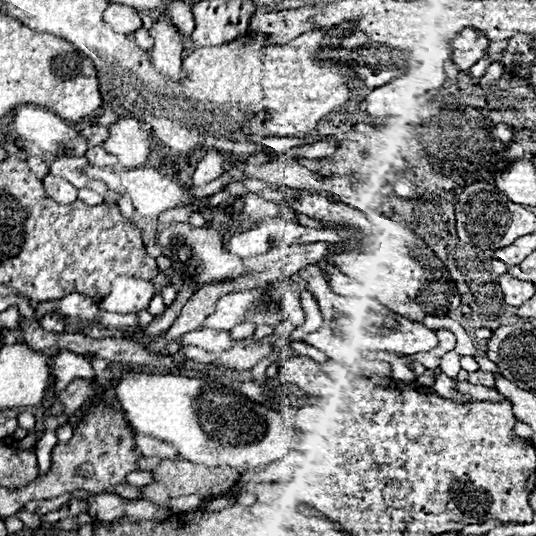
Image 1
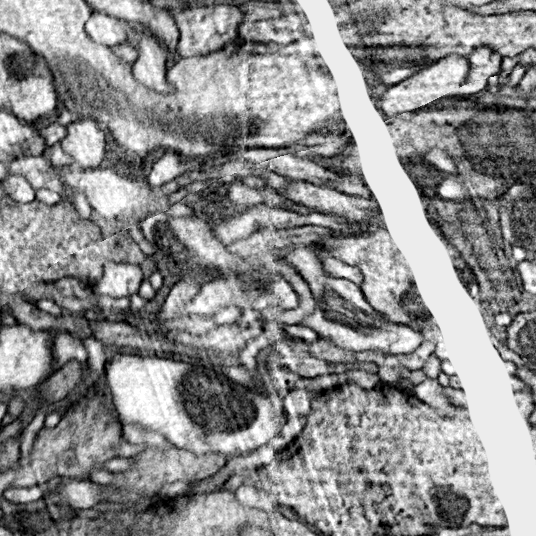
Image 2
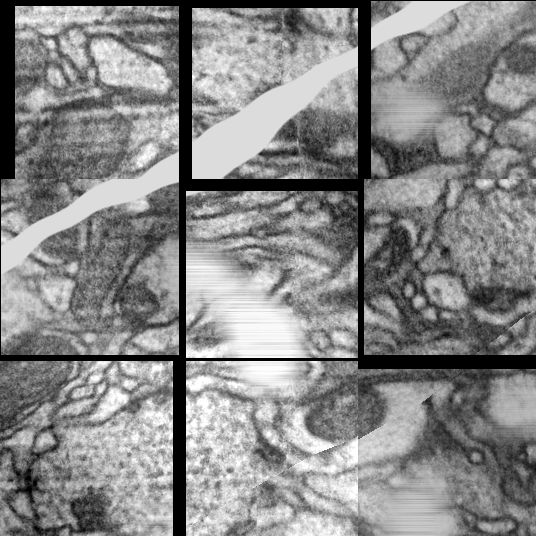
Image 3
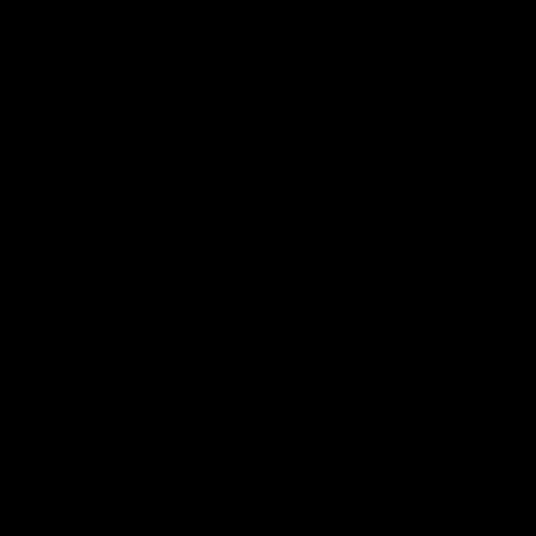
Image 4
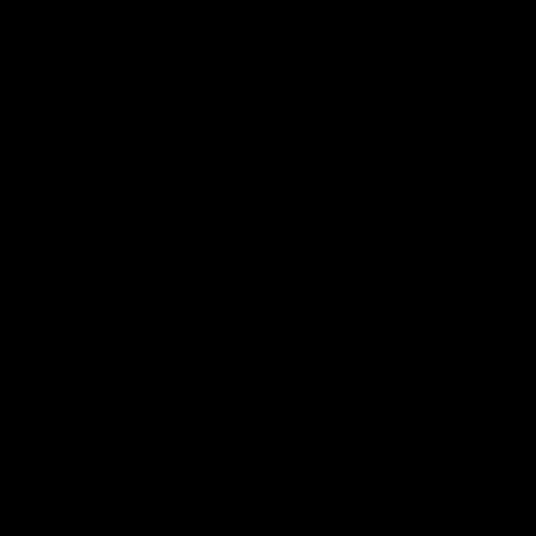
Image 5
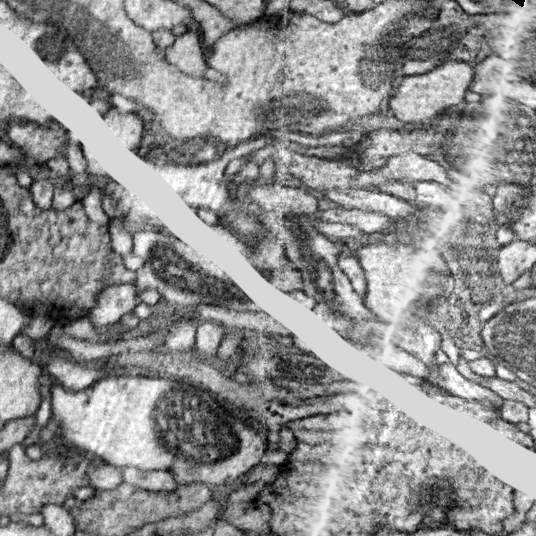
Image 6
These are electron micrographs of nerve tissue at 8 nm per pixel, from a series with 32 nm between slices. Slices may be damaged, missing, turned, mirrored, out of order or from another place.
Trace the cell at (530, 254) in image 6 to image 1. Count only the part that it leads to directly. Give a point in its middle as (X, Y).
(516, 293)

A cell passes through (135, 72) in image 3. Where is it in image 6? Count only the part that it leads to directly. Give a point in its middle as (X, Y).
(420, 98)

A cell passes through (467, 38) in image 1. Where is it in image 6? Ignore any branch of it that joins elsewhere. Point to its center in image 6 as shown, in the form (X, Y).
(489, 73)

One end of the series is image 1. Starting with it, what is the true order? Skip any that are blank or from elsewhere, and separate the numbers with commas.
1, 2, 3, 6

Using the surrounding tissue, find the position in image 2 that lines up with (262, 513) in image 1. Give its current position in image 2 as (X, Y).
(245, 497)

